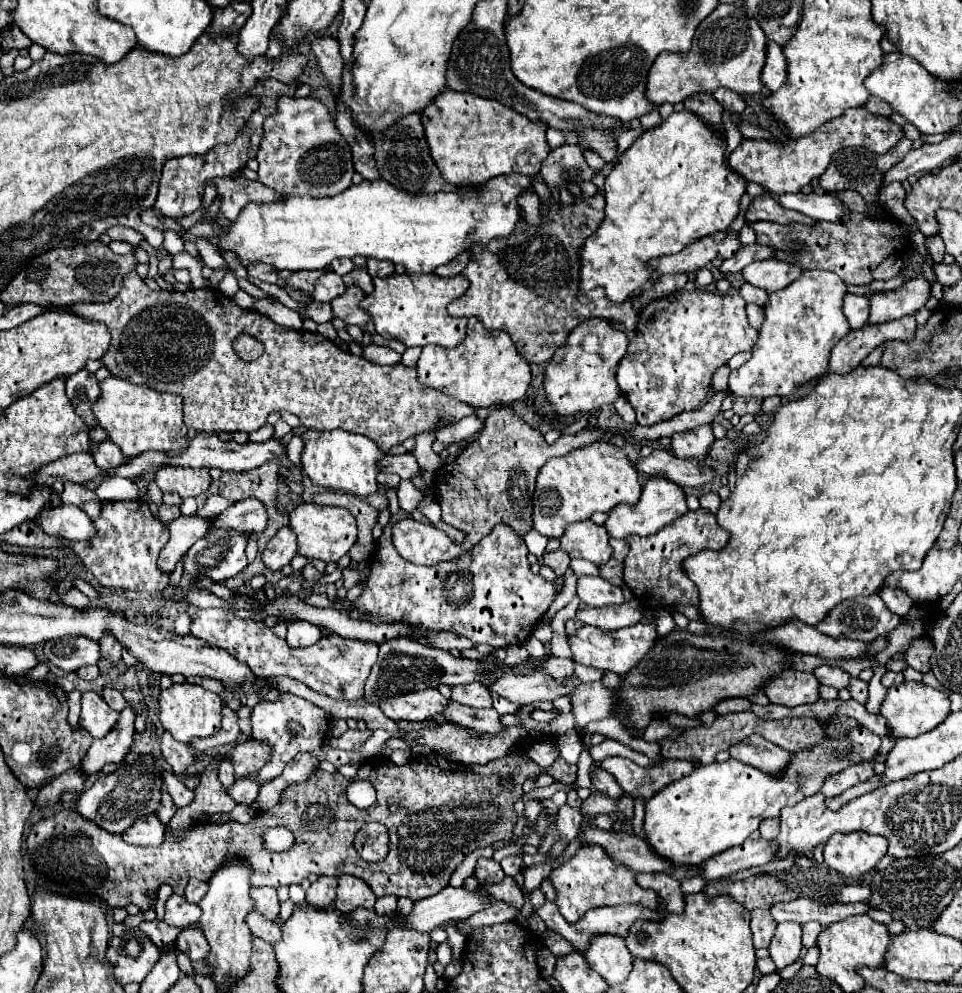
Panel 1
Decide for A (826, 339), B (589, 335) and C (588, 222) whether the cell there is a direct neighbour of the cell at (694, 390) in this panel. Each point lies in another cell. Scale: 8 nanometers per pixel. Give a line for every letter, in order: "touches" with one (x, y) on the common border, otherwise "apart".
A: touches (757, 340)
B: touches (616, 368)
C: touches (636, 320)

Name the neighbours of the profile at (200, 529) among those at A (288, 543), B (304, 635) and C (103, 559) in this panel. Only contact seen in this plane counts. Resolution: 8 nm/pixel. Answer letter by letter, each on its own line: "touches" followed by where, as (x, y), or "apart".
A: apart
B: apart
C: touches (161, 551)

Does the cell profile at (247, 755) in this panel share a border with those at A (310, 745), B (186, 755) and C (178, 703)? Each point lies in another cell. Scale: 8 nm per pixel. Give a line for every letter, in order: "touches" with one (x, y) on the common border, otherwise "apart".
A: touches (266, 747)
B: apart
C: apart

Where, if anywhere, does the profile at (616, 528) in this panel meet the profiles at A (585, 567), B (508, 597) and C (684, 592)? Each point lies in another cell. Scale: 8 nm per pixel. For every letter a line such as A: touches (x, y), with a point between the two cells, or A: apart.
A: apart
B: apart
C: touches (659, 529)

